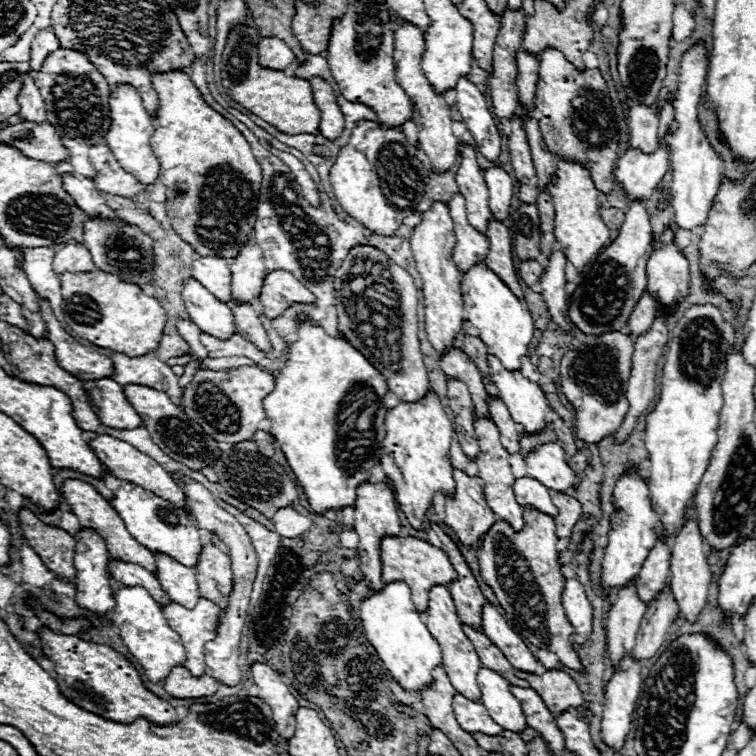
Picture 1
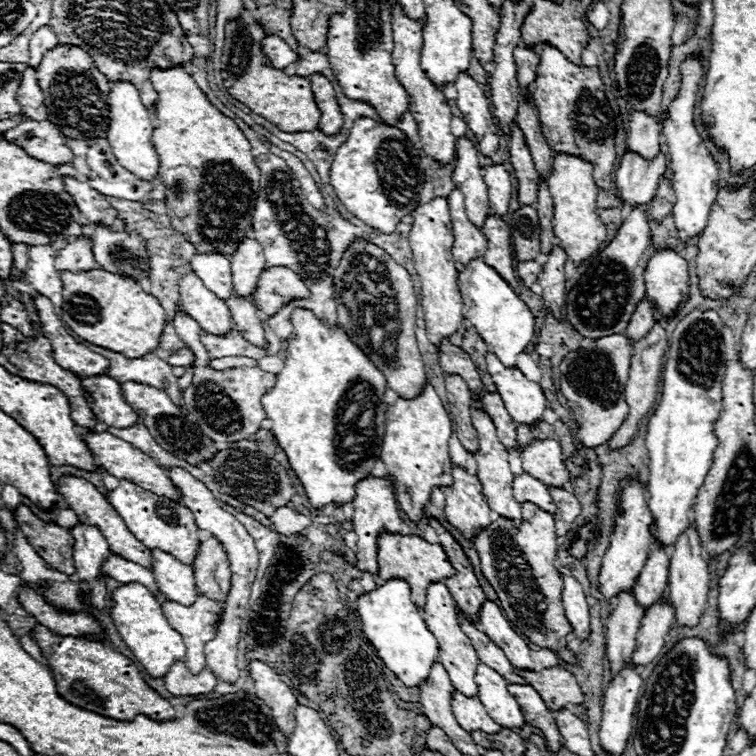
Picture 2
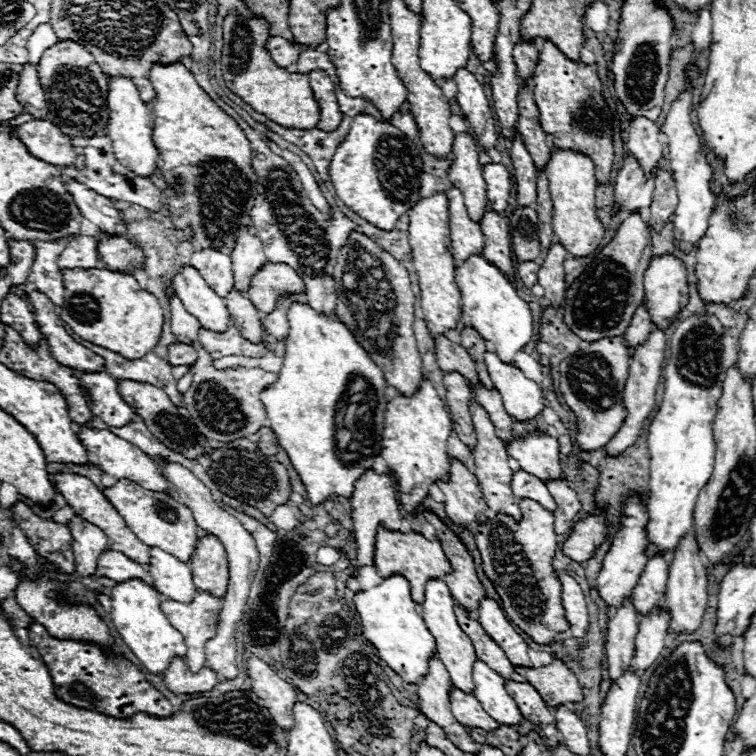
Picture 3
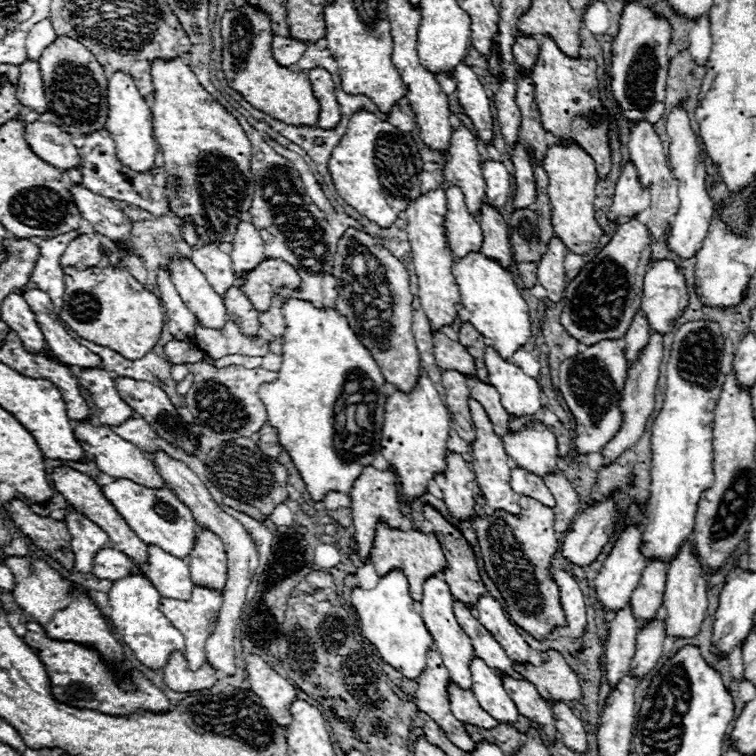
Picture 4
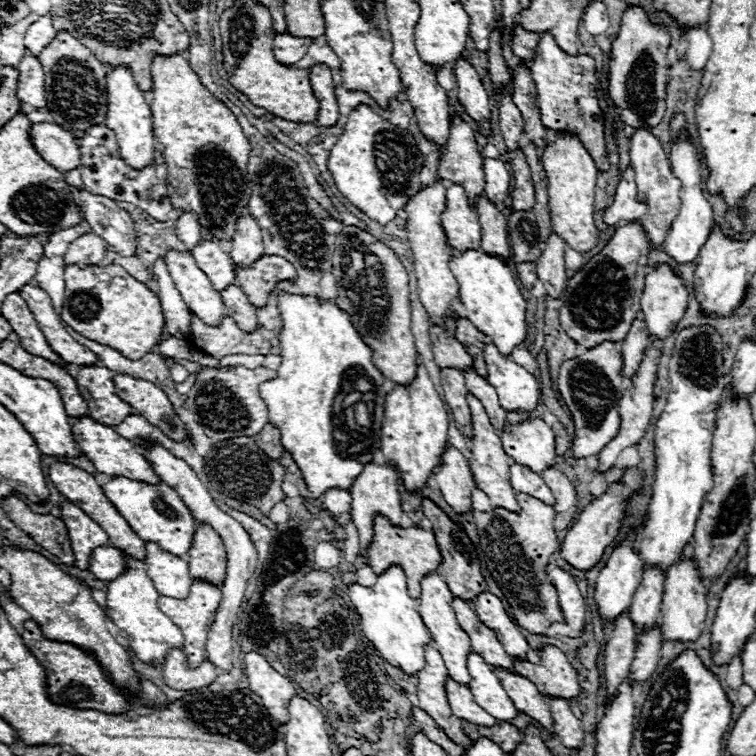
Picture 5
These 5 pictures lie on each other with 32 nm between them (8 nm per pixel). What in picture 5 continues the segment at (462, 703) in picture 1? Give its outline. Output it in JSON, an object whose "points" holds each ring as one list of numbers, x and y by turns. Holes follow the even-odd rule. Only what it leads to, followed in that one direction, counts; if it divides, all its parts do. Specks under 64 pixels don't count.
{"points":[[450,676,446,678,446,696,450,700,450,708,454,716,460,720,470,720,474,724,494,724,496,718,492,718,484,708,480,708,472,696,472,692,458,682,454,682]]}

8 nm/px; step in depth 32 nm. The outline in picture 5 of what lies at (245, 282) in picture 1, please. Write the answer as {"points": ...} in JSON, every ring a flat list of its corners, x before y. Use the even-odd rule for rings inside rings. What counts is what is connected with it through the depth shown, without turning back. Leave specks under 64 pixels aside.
{"points":[[252,216,248,218,238,218,236,224,236,234,232,238,232,250,230,258,234,260,234,266,246,268,246,264,254,264,258,256,264,254,262,246,262,234]]}

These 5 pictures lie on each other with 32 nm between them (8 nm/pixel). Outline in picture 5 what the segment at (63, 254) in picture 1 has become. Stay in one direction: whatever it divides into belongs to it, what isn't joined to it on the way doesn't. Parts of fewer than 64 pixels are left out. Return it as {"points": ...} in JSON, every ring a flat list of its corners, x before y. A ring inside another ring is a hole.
{"points":[[90,232,70,244,64,260,66,260,66,266,70,266,70,264,86,266,86,264,100,264,104,260,104,256,106,256,104,240,98,234]]}

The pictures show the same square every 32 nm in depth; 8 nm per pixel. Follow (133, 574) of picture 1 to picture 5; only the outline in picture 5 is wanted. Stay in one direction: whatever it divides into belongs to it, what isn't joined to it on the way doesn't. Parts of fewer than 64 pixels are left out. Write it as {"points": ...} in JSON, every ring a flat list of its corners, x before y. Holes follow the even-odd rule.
{"points":[[110,546,94,550,94,556,90,560,90,572,98,580,116,580,118,576,122,576,124,570,126,570,126,558,120,550]]}

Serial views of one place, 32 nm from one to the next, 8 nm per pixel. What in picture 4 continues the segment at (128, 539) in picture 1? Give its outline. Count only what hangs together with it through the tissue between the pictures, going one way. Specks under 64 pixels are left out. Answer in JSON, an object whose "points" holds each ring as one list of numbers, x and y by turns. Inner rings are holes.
{"points":[[56,468,52,472,52,482,54,482,54,488,66,498,66,502,72,506,72,508,78,508,78,512,82,512,82,516,86,516,88,520,94,520,94,524,98,524,110,538,110,548,118,548,120,552,124,552,128,558,132,558,134,562,138,564,146,564,148,562,148,546,138,540,138,536,128,528,126,520,116,512,116,508,106,500,106,496,102,494,100,486,86,474,80,474,72,468]]}

